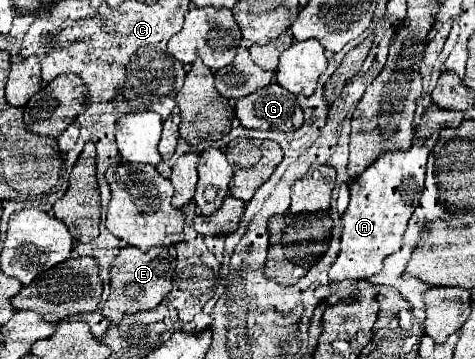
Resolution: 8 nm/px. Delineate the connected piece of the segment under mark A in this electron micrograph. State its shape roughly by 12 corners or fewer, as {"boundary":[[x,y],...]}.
{"boundary":[[427,146],[351,182],[333,282],[373,276],[419,206]]}

